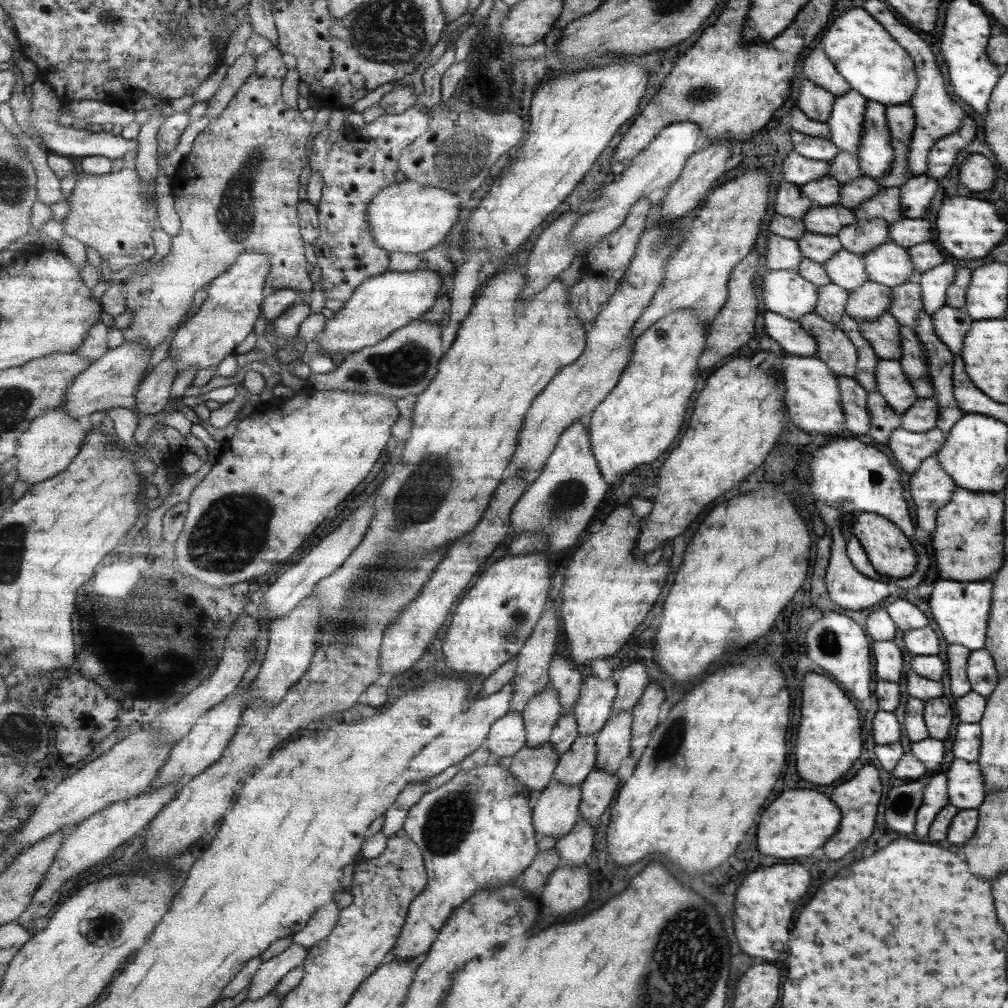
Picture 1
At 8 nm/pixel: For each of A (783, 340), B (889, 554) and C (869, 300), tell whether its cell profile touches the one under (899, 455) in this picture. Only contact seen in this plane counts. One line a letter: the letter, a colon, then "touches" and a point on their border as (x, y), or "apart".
A: apart
B: apart
C: apart

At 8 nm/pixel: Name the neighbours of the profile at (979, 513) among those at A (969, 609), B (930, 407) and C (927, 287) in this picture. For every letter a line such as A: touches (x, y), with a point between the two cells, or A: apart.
A: touches (962, 581)
B: apart
C: apart

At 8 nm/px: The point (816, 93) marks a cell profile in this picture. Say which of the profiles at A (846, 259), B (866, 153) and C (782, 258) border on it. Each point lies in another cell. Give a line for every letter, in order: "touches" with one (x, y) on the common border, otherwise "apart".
A: apart
B: apart
C: apart

